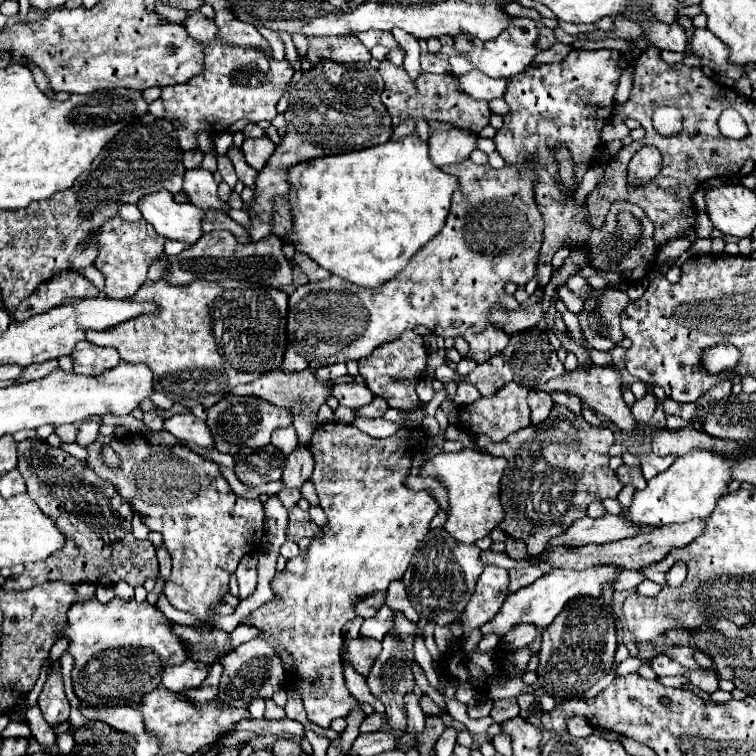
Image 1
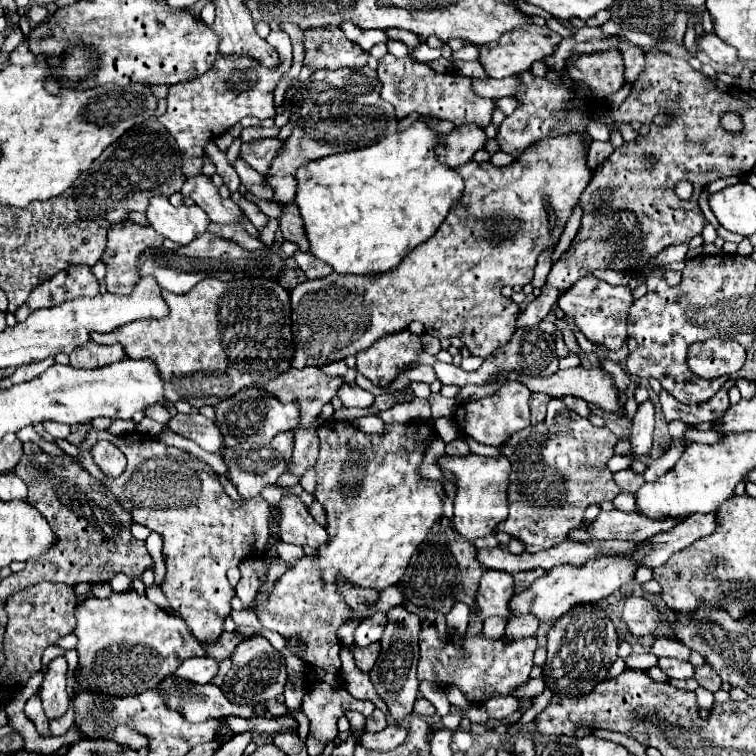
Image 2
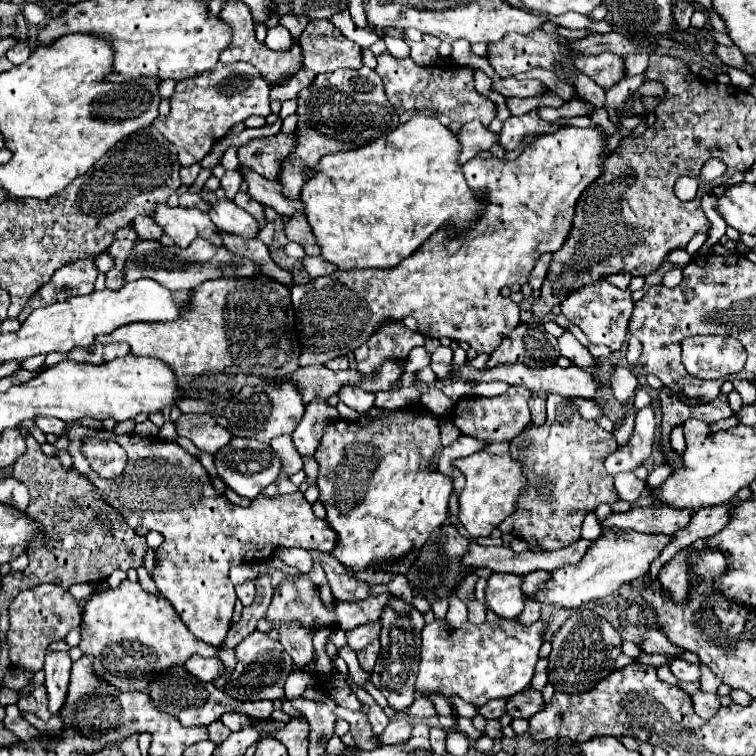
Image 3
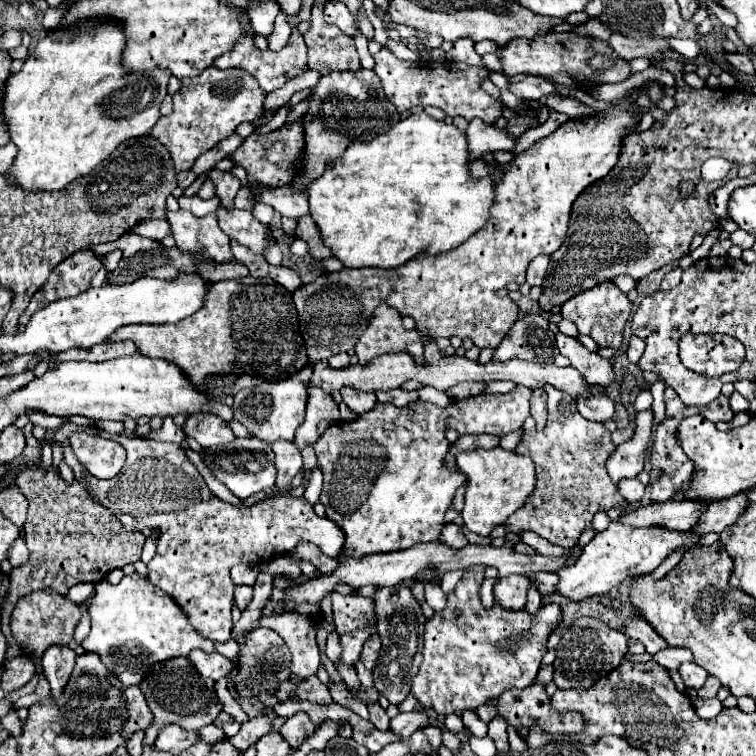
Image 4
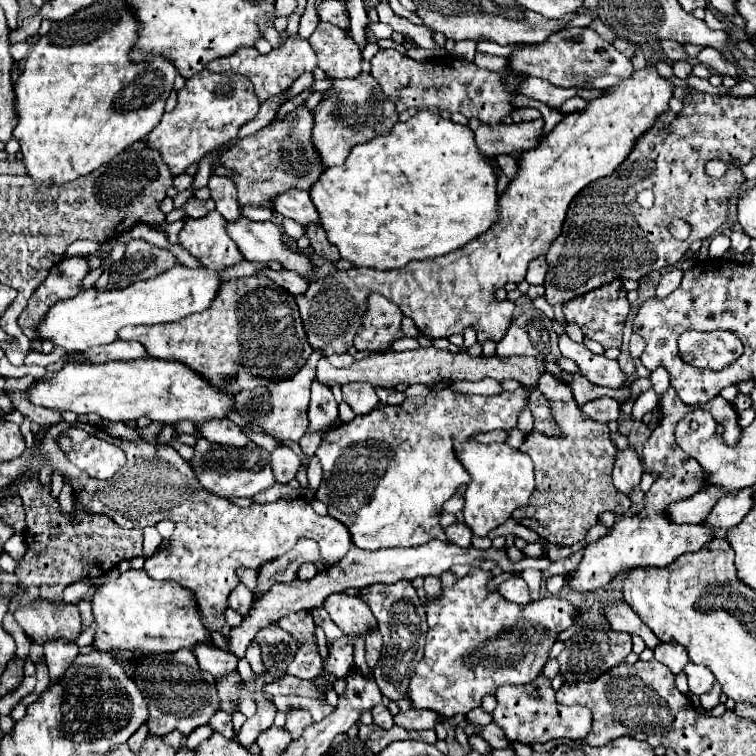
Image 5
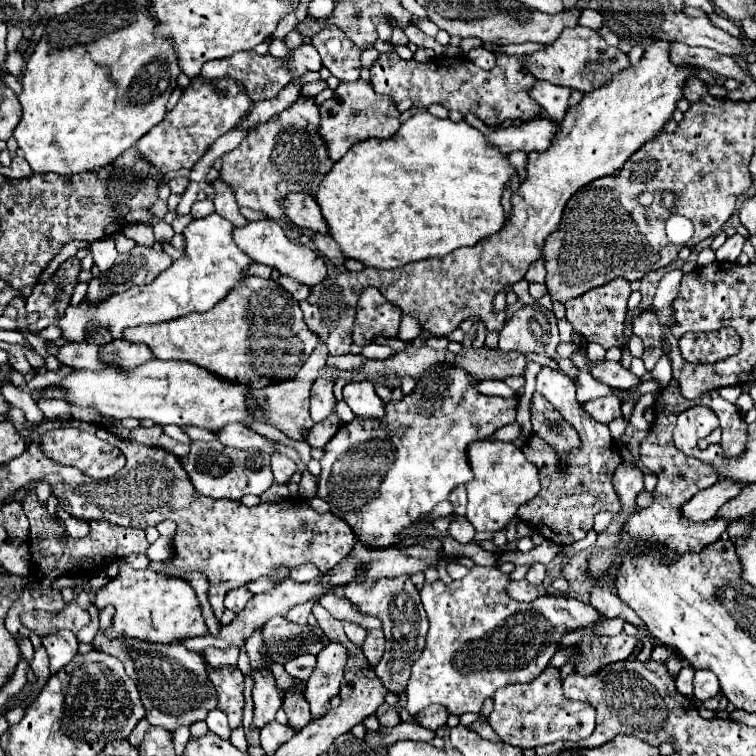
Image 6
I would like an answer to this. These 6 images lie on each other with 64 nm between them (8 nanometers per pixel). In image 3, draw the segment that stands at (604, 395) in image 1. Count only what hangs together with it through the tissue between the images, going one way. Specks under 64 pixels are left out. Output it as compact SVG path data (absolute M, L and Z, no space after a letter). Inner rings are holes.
M462 364L462 366L454 366L456 374L460 378L472 378L476 382L492 382L492 380L502 380L502 382L508 382L508 384L520 384L520 386L526 386L530 392L554 392L554 394L560 394L560 396L566 396L566 398L588 398L588 400L596 400L598 398L598 392L600 392L600 382L596 376L592 376L590 372L578 368L578 366L570 366L570 368L560 368L560 366L546 366L546 368L538 368L538 370L532 370L524 364L512 364L512 366L496 366L496 368L490 368L490 370L476 370L468 364Z

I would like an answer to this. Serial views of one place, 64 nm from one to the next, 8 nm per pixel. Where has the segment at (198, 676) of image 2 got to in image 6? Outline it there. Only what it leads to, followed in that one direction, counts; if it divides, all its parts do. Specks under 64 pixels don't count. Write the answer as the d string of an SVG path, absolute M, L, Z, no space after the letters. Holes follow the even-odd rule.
M206 648L206 652L202 652L202 658L208 666L212 668L222 668L222 666L236 666L238 662L238 648L228 648L228 650L220 650L220 648Z

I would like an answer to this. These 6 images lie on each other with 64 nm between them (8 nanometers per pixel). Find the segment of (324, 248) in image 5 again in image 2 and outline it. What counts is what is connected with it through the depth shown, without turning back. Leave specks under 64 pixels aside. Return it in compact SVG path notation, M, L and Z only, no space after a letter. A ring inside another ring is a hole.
M288 202L282 206L282 216L278 220L280 220L280 232L282 232L284 240L294 242L294 244L298 244L300 250L308 252L308 246L306 246L308 242L306 242L302 218L300 218L300 212L294 202Z

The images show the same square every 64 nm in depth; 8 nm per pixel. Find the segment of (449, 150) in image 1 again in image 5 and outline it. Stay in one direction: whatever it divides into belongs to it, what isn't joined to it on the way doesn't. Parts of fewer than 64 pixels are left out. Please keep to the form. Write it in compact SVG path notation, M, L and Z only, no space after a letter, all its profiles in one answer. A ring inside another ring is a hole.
M470 118L468 124L474 132L474 140L478 142L478 150L482 156L494 158L498 154L518 154L524 150L530 150L540 144L542 140L542 126L544 120L538 118L534 122L522 122L522 124L482 124L478 118Z

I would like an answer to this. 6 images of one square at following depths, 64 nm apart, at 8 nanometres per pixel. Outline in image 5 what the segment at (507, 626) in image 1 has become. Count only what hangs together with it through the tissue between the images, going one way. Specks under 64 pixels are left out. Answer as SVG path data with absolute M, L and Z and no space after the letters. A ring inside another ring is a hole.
M672 392L662 396L664 418L654 428L652 436L648 438L648 442L642 448L644 468L656 476L652 488L646 492L646 508L632 518L626 516L626 518L618 520L606 536L598 538L596 542L590 542L584 548L584 556L582 556L580 564L572 572L566 574L570 588L578 594L586 594L586 592L604 588L620 572L628 572L634 568L646 568L646 566L650 566L650 568L668 566L678 556L682 556L686 552L698 552L706 542L712 540L714 530L710 530L702 524L698 524L698 526L672 524L664 512L664 508L670 502L678 502L678 500L684 500L688 496L694 496L694 490L702 490L706 486L700 464L694 458L686 456L674 440L676 424L680 422L682 416L686 416L694 408L682 404L680 398L670 398L670 394Z

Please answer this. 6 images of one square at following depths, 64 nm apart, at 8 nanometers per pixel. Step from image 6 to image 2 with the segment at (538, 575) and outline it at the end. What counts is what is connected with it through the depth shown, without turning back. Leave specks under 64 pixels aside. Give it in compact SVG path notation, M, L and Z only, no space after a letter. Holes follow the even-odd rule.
M522 616L522 618L514 618L506 624L506 640L510 642L518 642L524 638L530 638L536 634L538 630L538 620L534 616Z

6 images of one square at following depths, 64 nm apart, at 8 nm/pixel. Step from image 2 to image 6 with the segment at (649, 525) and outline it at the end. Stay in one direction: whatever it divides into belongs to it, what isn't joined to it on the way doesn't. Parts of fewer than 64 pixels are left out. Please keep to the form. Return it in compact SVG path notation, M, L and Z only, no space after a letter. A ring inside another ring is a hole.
M720 480L718 484L712 484L710 488L698 492L694 498L688 500L686 506L682 506L682 516L686 520L694 522L706 522L710 520L722 504L726 504L730 498L738 496L742 490L740 484L730 482L730 480Z

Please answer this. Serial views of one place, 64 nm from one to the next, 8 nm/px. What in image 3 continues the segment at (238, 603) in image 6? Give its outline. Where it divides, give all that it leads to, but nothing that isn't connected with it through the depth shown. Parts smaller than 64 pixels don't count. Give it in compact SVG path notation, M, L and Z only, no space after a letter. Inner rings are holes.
M250 578L250 580L246 580L246 582L242 582L242 584L236 586L238 600L240 600L244 606L250 606L250 604L252 604L254 592L256 592L256 588L254 588L254 578Z

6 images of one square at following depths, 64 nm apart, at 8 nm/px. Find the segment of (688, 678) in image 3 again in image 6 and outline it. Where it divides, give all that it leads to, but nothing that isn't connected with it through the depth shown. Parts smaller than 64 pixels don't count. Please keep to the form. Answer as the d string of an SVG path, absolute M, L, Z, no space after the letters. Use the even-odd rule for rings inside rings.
M694 670L694 696L698 700L706 700L720 694L720 684L714 672L710 670Z

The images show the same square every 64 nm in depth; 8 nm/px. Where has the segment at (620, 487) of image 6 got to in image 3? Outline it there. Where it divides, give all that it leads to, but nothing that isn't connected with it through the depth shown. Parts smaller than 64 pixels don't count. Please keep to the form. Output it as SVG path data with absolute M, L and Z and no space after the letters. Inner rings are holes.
M646 406L636 414L636 426L630 436L630 442L608 456L606 470L612 476L616 476L620 472L632 472L636 466L644 464L644 460L650 458L654 448L654 432L656 432L654 410L652 406Z

